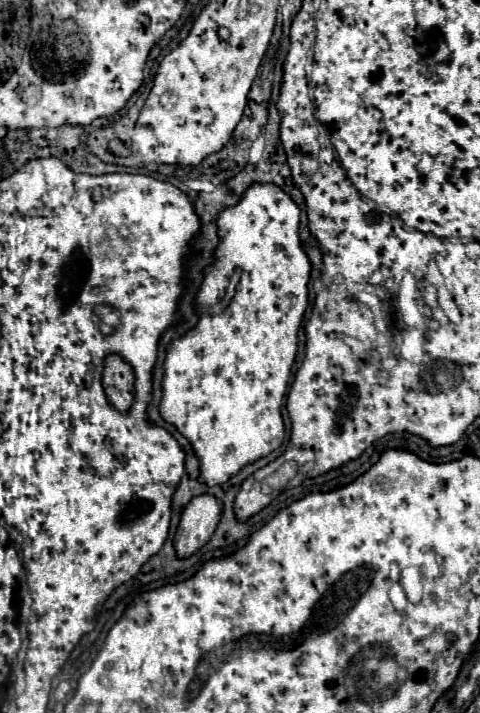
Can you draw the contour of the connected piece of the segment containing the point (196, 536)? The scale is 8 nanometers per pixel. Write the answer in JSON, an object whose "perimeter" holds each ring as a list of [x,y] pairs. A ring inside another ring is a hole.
{"perimeter":[[[198,495],[186,505],[174,537],[176,557],[186,559],[210,541],[220,521],[220,511],[222,509],[212,495]]]}

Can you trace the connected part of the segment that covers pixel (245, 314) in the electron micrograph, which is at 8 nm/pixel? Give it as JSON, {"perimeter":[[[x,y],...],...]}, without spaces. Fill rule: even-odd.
{"perimeter":[[[252,183],[242,199],[232,205],[232,207],[226,207],[222,209],[222,213],[218,215],[216,219],[216,225],[218,225],[218,245],[216,245],[216,251],[214,251],[214,263],[204,267],[204,281],[194,297],[198,309],[204,309],[198,317],[198,323],[182,337],[174,339],[170,345],[168,345],[168,351],[166,351],[166,359],[164,359],[164,379],[162,379],[162,401],[160,401],[160,415],[166,423],[174,425],[192,445],[194,449],[194,455],[198,457],[200,461],[200,477],[198,481],[208,485],[208,487],[214,487],[214,485],[222,485],[226,483],[230,477],[234,477],[242,467],[250,465],[250,463],[256,463],[258,459],[266,457],[268,453],[272,453],[274,449],[278,449],[286,437],[286,431],[284,431],[284,423],[282,423],[282,413],[280,413],[280,407],[282,407],[284,395],[287,393],[288,383],[292,374],[292,367],[298,351],[298,329],[300,329],[300,323],[302,323],[302,317],[304,317],[304,311],[309,306],[309,289],[308,283],[310,281],[310,275],[312,267],[310,267],[310,259],[308,255],[304,253],[302,245],[300,245],[300,237],[298,237],[298,227],[300,227],[300,209],[298,205],[290,199],[288,193],[284,193],[278,185],[272,185],[272,183]]]}

